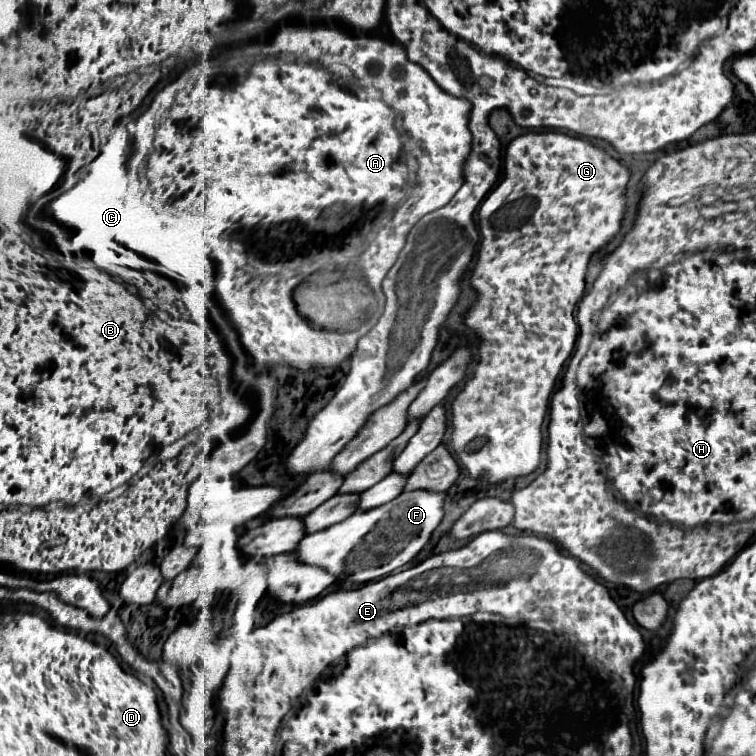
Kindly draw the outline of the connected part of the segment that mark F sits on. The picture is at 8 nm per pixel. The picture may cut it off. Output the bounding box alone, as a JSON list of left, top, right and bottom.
[295,489,449,583]

